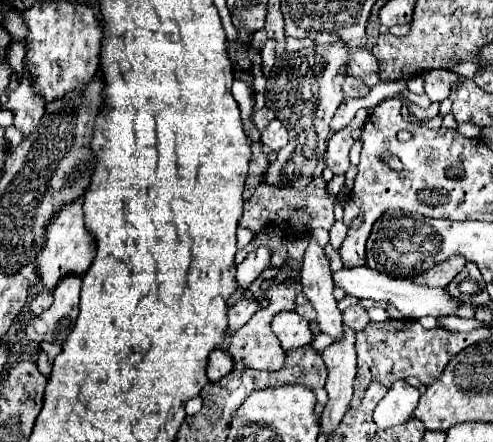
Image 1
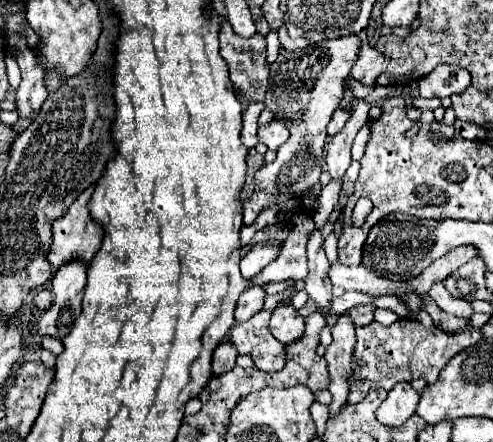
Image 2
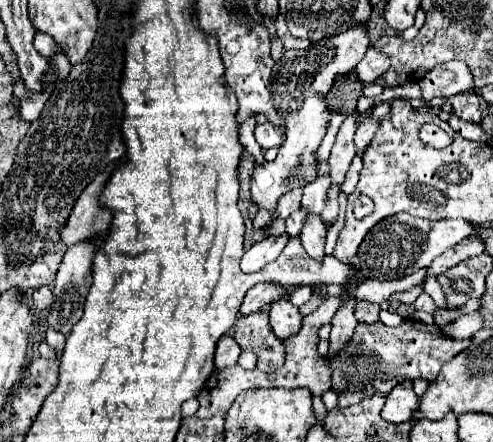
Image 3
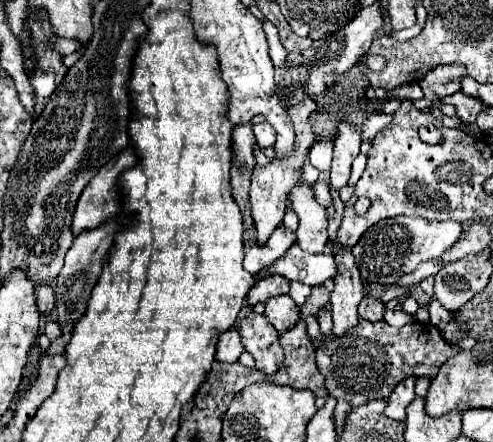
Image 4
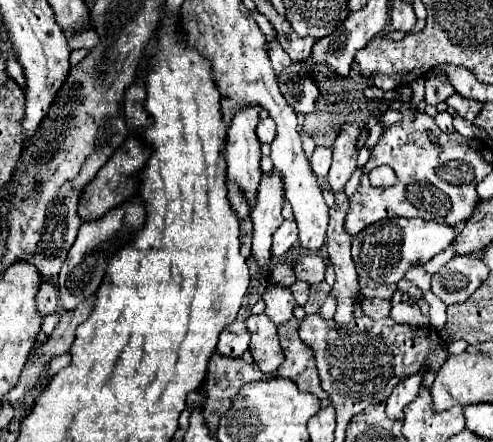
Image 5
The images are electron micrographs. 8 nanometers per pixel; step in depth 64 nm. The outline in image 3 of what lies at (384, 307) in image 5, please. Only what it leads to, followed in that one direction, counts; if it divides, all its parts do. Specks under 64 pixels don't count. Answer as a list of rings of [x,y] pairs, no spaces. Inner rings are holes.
[[[360,300],[360,302],[356,304],[355,316],[358,318],[358,322],[373,324],[378,320],[378,314],[380,314],[380,305],[377,303]]]

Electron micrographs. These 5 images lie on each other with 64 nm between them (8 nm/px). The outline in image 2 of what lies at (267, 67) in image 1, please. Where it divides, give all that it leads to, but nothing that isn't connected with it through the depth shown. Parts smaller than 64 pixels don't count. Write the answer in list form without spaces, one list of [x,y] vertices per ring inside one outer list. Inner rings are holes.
[[[270,31],[266,36],[267,60],[270,65],[275,62],[281,48],[278,35],[275,31]]]

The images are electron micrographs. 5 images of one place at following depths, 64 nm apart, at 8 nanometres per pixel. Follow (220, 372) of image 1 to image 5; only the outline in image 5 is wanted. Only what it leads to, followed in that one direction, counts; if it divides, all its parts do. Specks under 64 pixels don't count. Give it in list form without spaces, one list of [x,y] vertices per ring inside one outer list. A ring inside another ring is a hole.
[[[238,318],[222,330],[216,350],[224,356],[242,356],[248,350],[248,344],[250,336],[246,328],[246,318]]]

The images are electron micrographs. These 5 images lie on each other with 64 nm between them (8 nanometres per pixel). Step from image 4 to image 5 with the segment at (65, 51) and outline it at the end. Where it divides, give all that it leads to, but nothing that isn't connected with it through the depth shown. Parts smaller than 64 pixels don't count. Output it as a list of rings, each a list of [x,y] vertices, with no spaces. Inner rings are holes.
[[[93,30],[83,31],[81,33],[77,33],[68,39],[68,46],[70,48],[70,52],[79,49],[91,50],[94,46],[96,46],[100,37]]]

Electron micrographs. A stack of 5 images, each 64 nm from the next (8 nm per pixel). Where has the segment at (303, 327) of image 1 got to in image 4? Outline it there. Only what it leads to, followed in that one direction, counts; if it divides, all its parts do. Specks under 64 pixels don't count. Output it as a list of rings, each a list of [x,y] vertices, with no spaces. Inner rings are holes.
[[[282,294],[282,296],[268,300],[264,314],[268,316],[268,320],[272,322],[272,326],[278,332],[292,328],[296,324],[296,320],[300,318],[300,310],[288,294]]]

